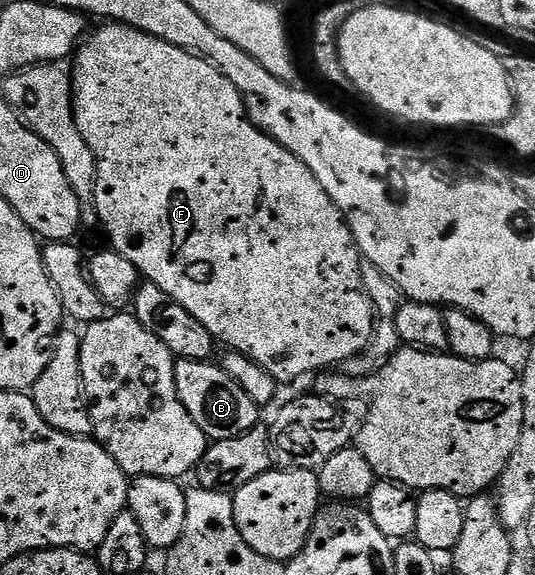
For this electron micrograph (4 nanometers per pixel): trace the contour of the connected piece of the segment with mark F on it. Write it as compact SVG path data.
M108 21L100 30L92 29L79 43L74 55L75 67L70 67L71 107L81 132L83 142L95 157L95 217L107 233L110 249L117 251L129 264L137 267L146 281L157 284L185 312L197 316L205 328L215 337L216 343L223 342L228 351L244 354L275 378L279 384L295 382L306 374L318 375L328 368L338 367L350 358L356 358L367 349L374 334L376 313L369 296L363 290L361 255L351 235L342 210L329 200L325 188L317 184L317 176L293 156L277 140L256 128L247 116L247 109L241 100L241 92L229 84L225 75L211 62L190 54L157 36L149 36L122 22Z

